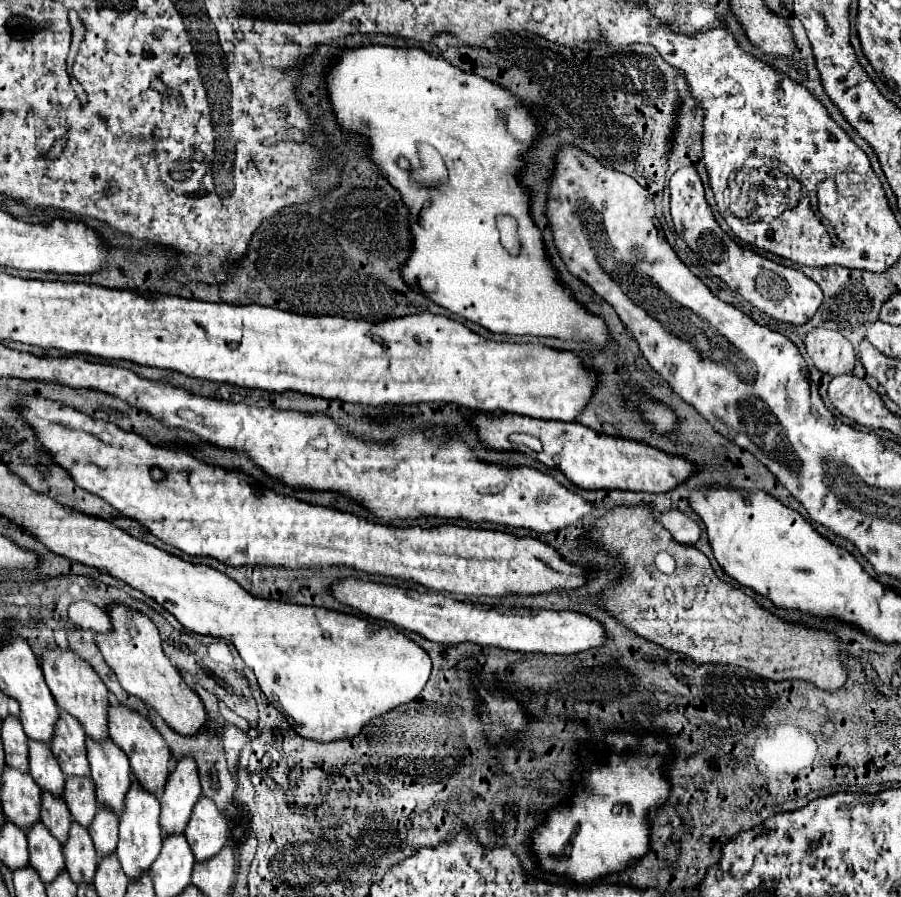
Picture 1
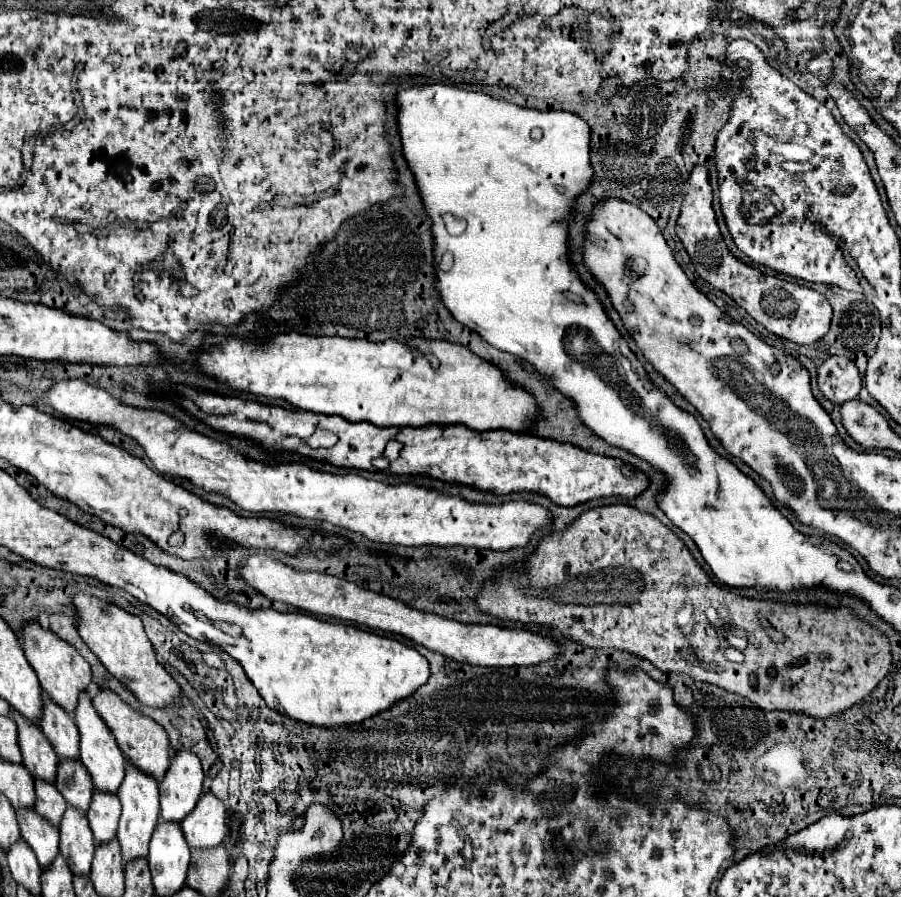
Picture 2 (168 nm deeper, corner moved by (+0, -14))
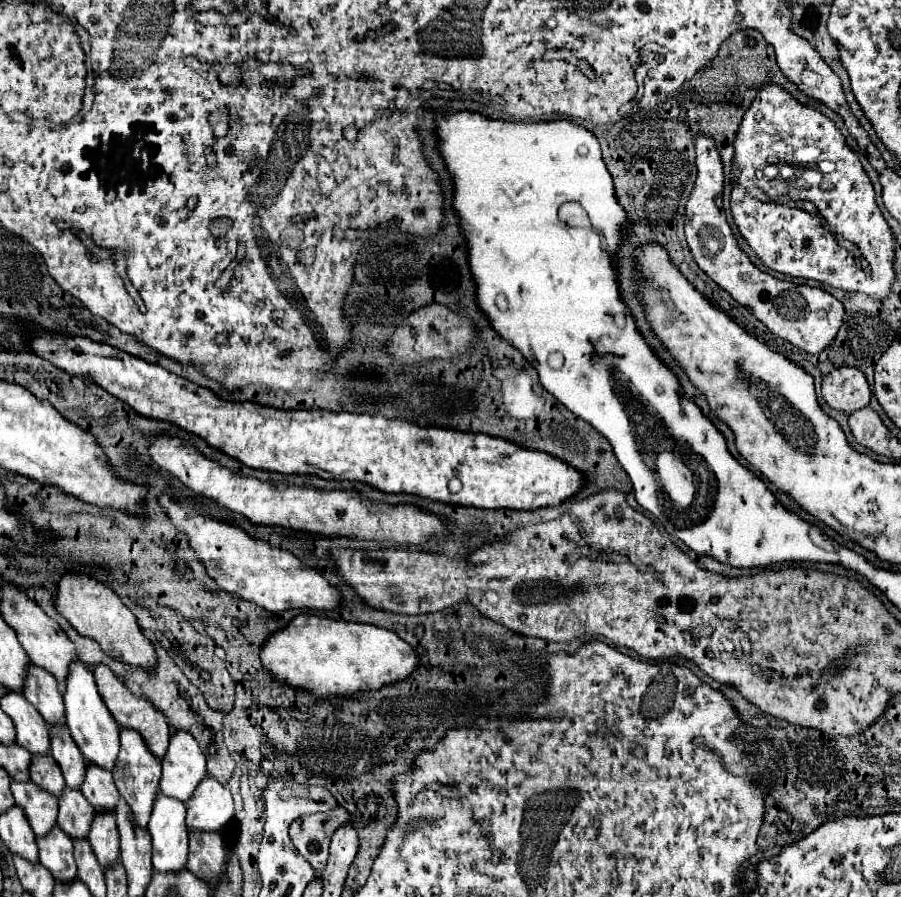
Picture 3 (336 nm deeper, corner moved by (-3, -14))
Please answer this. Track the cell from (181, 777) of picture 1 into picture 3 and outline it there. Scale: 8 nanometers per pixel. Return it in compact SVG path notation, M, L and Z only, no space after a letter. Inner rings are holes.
M174 731L162 759L160 791L168 797L188 801L206 775L206 759L196 739L188 731Z

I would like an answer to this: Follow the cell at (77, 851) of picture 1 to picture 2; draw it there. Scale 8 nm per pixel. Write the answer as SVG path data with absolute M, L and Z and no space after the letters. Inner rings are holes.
M67 807L61 825L61 855L67 859L67 865L73 875L89 877L91 861L95 855L95 841L85 815L79 815L73 807Z

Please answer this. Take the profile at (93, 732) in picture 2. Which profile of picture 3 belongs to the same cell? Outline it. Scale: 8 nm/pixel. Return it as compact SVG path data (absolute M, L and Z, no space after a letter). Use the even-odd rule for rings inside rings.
M80 659L70 663L66 677L66 691L64 691L64 707L66 707L66 725L82 755L92 763L98 763L100 767L112 769L120 749L120 739L118 739L120 727L118 723L114 723L114 717L110 715L108 707L98 695L92 671Z

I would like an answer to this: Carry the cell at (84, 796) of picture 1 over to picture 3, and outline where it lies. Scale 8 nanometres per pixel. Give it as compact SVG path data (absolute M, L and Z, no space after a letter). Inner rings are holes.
M50 725L50 753L60 765L66 785L80 789L84 773L86 773L86 759L76 747L68 727L64 725Z

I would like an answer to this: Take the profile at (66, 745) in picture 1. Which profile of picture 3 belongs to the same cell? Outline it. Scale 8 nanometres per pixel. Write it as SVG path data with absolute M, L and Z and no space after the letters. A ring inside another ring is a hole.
M34 663L28 665L22 695L40 711L48 725L64 723L62 711L62 693L58 689L58 681L46 669L36 667Z

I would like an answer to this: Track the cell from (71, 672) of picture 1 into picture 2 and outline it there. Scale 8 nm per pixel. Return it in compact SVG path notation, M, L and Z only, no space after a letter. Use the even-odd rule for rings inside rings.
M31 621L25 625L23 649L25 649L27 661L35 669L39 683L41 683L43 691L49 695L49 699L53 703L57 703L61 709L65 709L67 713L73 713L79 703L81 691L87 691L89 683L93 683L89 663L69 643L63 643L63 639L59 639L53 631L43 629L37 621Z

